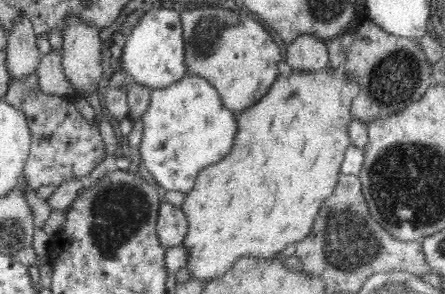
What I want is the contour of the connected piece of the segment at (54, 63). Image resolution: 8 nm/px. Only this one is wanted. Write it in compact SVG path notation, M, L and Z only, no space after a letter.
M51 49L46 55L41 56L36 72L39 88L46 95L57 95L58 97L75 95L71 83L63 72L62 56L62 49L60 51Z

